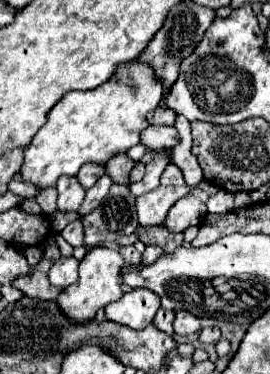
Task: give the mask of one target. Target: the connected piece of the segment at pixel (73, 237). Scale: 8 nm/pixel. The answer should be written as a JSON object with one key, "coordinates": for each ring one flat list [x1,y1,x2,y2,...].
{"coordinates":[[81,219,71,221,71,223,61,231,61,237,63,237,71,247,83,245,83,227,81,227]]}

